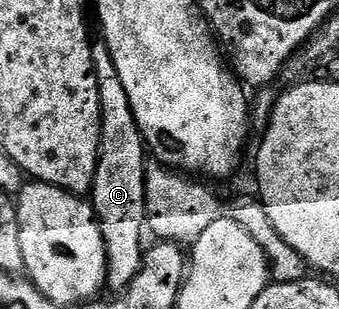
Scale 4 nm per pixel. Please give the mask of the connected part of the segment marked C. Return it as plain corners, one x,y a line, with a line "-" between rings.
102,37
92,39
92,60
94,73
98,77
102,129
90,202
102,229
102,241
106,245
107,286
113,287
113,292
119,293
128,288
130,281
140,271
140,262
144,259
146,250
146,236
141,232
142,223
146,219
144,201
146,148
134,113
130,109
130,97
126,97
122,77
118,77
118,69
114,69
114,57
110,57
110,49

